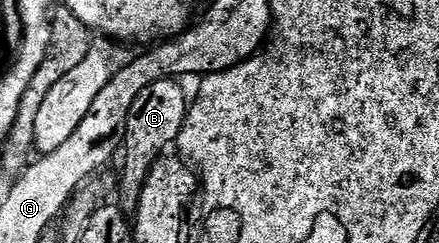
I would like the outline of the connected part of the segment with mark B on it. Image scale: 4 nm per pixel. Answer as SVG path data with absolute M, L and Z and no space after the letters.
M175 79L150 84L133 100L131 111L128 112L124 141L126 159L122 162L122 175L119 173L116 178L116 202L124 208L127 215L133 216L138 213L140 194L150 170L165 153L164 148L168 145L171 147L177 141L187 109L187 98Z

